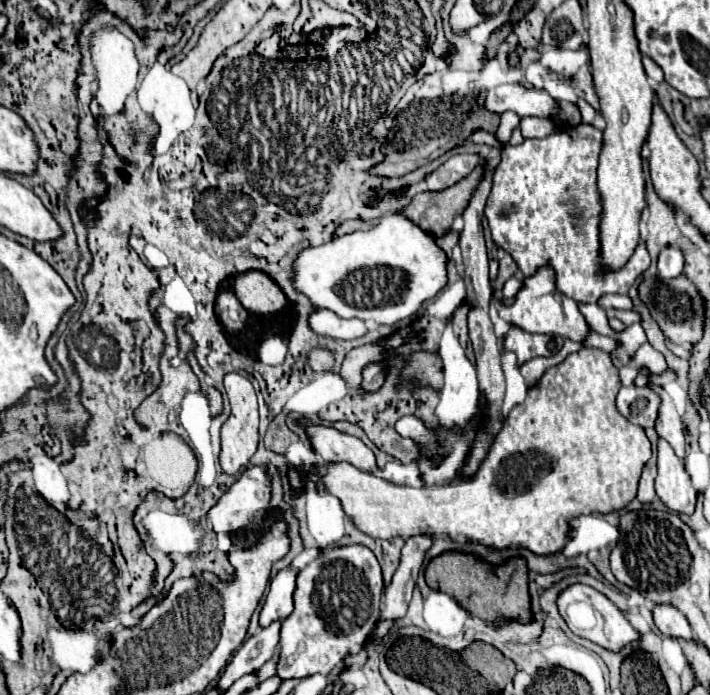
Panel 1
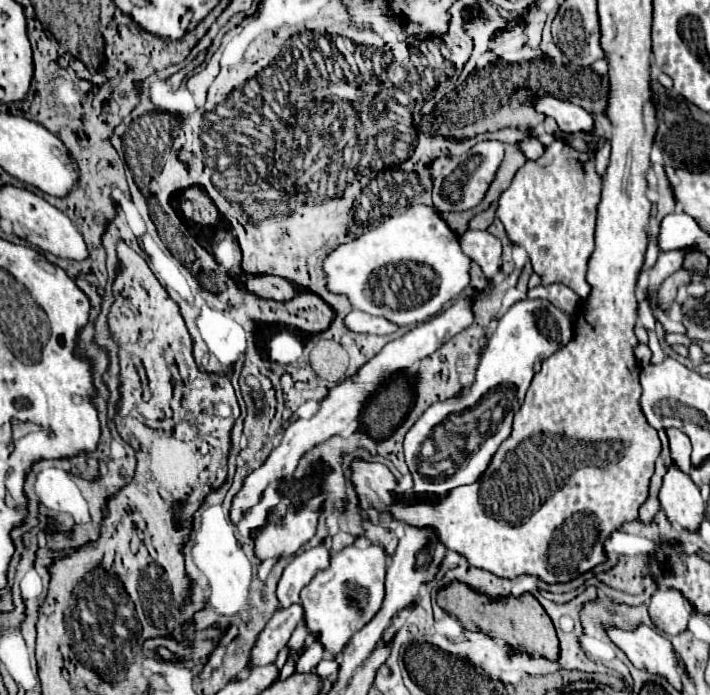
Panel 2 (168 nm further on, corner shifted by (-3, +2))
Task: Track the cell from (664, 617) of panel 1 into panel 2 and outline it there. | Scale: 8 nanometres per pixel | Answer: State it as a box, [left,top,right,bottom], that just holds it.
[648,588,691,634]

